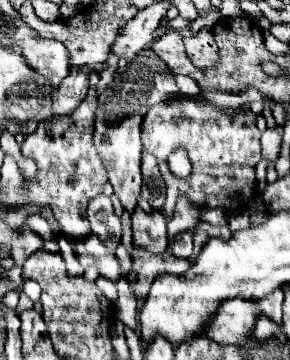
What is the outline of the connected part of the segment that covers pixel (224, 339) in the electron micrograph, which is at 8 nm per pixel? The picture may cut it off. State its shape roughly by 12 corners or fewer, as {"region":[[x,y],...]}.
{"region":[[258,302],[220,304],[204,334],[222,344],[248,342]]}

